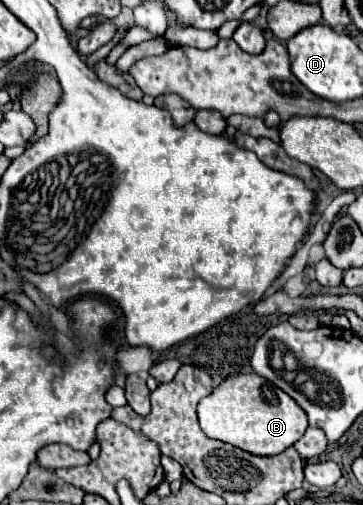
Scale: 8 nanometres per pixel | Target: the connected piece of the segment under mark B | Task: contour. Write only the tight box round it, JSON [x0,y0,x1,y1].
[197,373,307,457]

